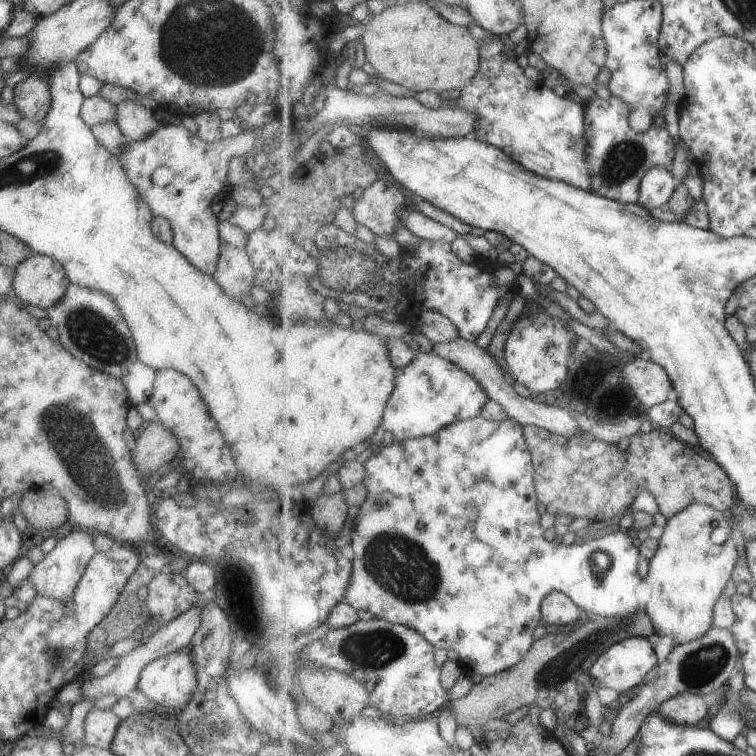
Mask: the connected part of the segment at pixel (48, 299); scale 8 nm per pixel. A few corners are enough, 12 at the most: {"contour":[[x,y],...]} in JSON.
{"contour":[[35,253],[15,268],[15,296],[52,308],[70,286],[64,267]]}

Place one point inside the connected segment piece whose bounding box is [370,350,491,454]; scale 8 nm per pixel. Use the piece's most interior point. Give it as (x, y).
(433, 392)

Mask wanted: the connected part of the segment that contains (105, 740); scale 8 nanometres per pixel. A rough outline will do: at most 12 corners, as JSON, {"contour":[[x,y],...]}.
{"contour":[[110,708],[85,718],[84,744],[110,749],[120,718]]}

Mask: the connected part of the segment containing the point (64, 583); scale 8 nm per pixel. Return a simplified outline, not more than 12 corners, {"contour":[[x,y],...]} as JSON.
{"contour":[[79,528],[57,542],[28,580],[36,595],[72,603],[98,552]]}

